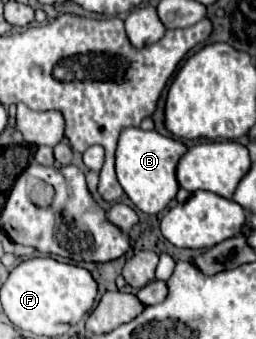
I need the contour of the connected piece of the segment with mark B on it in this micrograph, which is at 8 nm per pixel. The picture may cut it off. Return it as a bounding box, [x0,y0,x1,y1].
[115,127,187,215]

